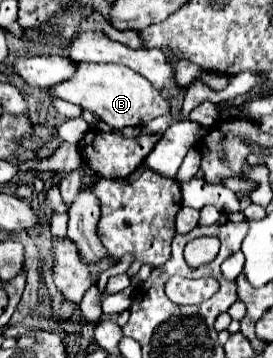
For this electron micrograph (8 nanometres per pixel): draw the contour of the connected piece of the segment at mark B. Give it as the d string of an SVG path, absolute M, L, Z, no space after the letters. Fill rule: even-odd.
M75 62L75 74L47 90L47 94L81 106L103 118L113 130L123 130L127 126L139 128L153 118L169 112L169 102L151 86L141 74L133 72L123 64L103 64L103 62Z

